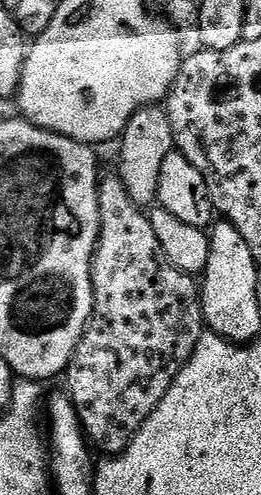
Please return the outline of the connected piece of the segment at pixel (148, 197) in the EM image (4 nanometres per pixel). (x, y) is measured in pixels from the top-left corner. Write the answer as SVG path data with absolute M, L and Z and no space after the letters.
M161 106L140 108L129 120L129 125L119 137L121 144L121 161L115 168L123 186L127 186L127 194L131 194L131 202L145 210L157 204L159 194L159 174L163 170L163 158L175 150L173 131L168 111Z

